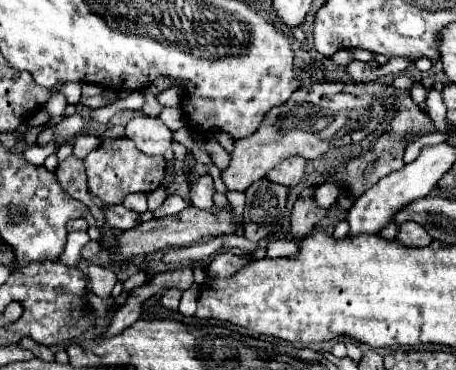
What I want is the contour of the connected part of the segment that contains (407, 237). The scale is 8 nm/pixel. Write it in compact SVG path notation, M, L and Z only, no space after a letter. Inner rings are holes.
M406 221L398 227L396 241L400 241L404 247L410 247L410 249L422 249L422 247L428 247L432 243L432 237L418 223Z

